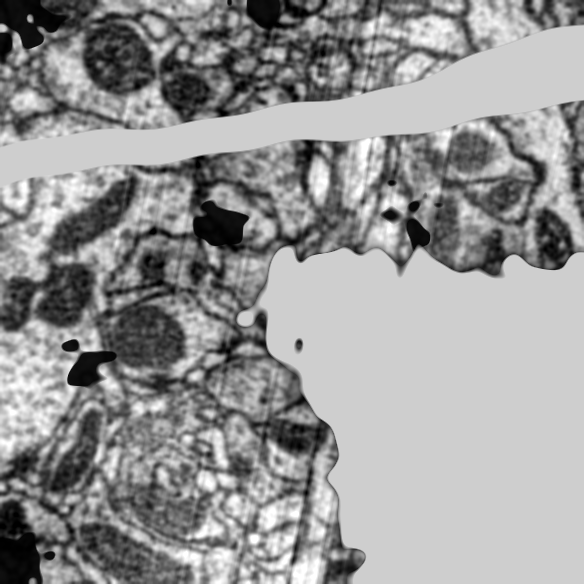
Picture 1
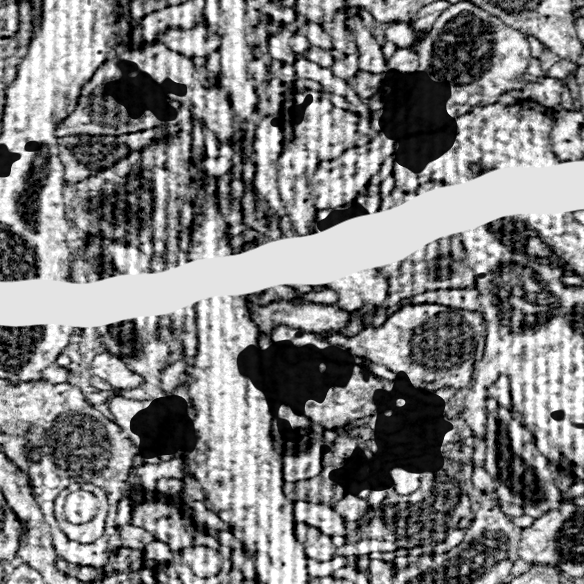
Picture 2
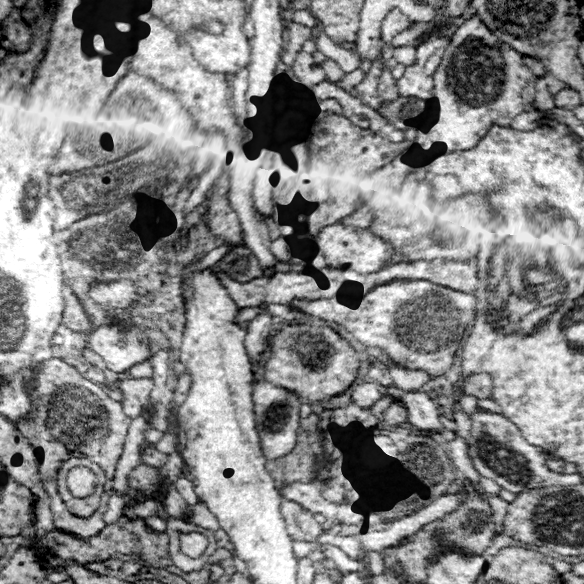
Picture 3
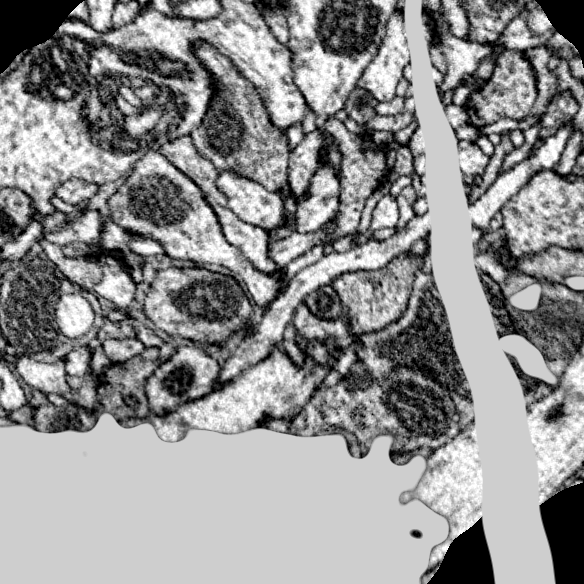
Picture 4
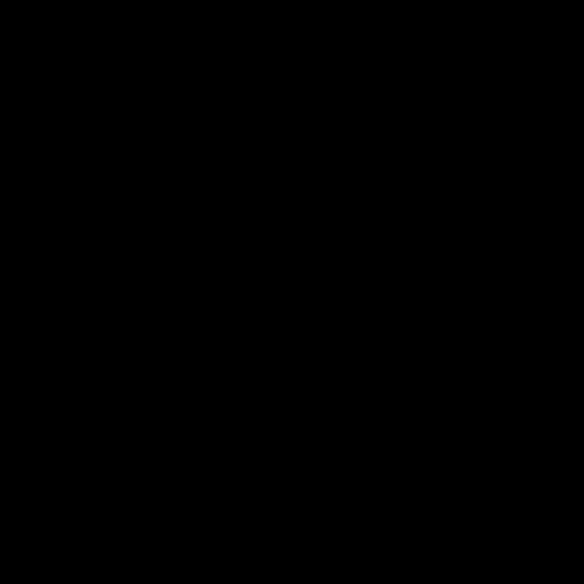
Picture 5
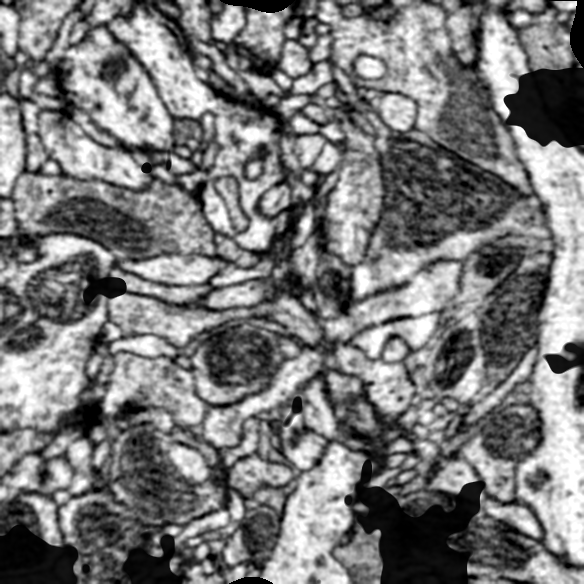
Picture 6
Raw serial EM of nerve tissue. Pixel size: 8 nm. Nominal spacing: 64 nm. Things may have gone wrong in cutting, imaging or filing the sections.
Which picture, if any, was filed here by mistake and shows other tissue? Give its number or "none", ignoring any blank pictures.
none

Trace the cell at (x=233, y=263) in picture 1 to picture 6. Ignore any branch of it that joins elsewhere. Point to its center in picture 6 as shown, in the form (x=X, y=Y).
(x=167, y=269)

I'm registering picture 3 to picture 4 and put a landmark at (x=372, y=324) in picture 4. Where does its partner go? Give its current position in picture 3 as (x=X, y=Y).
(x=191, y=243)

